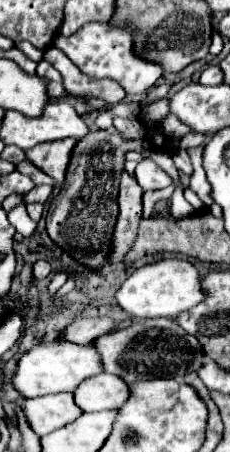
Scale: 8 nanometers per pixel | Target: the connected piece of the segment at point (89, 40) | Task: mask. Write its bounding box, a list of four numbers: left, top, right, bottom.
[54,23,164,95]

